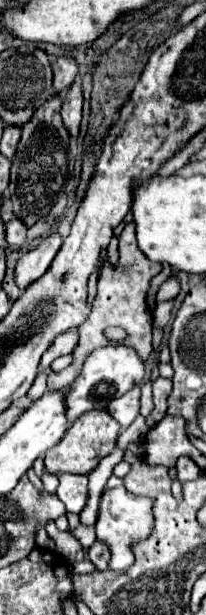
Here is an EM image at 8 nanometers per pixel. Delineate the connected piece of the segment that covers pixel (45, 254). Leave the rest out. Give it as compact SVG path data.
M54 232L48 238L44 238L36 248L20 256L16 266L16 284L20 286L20 290L24 290L26 284L38 280L50 268L60 246L62 246L62 236Z

